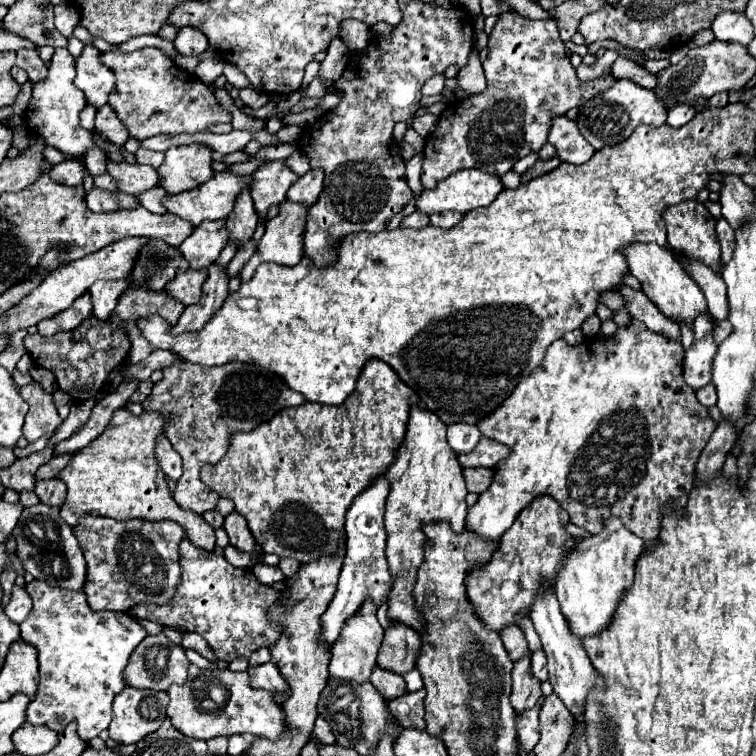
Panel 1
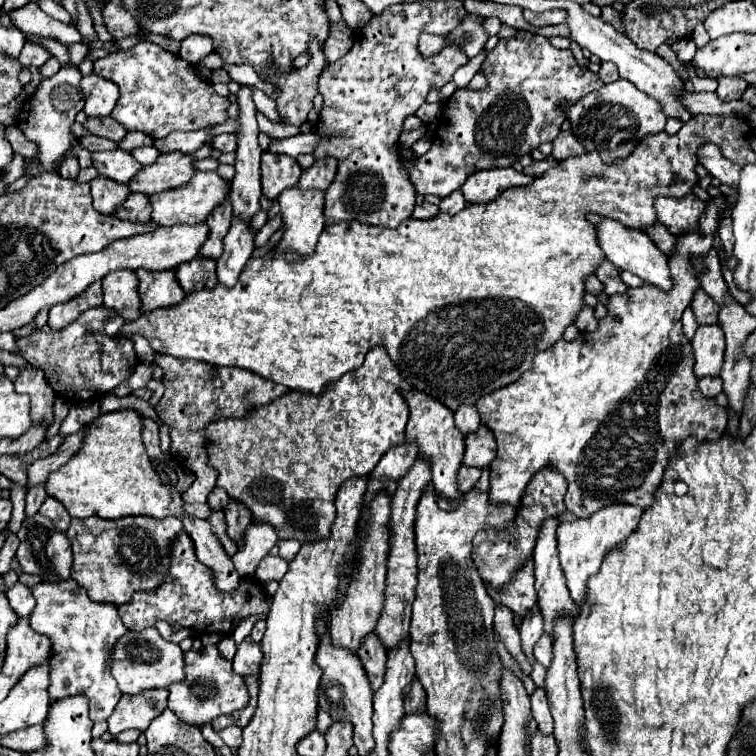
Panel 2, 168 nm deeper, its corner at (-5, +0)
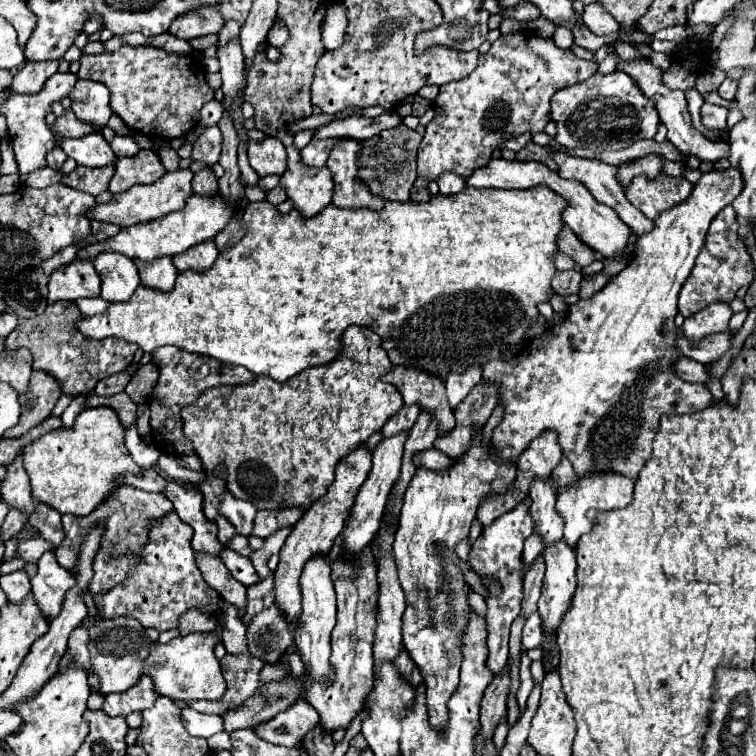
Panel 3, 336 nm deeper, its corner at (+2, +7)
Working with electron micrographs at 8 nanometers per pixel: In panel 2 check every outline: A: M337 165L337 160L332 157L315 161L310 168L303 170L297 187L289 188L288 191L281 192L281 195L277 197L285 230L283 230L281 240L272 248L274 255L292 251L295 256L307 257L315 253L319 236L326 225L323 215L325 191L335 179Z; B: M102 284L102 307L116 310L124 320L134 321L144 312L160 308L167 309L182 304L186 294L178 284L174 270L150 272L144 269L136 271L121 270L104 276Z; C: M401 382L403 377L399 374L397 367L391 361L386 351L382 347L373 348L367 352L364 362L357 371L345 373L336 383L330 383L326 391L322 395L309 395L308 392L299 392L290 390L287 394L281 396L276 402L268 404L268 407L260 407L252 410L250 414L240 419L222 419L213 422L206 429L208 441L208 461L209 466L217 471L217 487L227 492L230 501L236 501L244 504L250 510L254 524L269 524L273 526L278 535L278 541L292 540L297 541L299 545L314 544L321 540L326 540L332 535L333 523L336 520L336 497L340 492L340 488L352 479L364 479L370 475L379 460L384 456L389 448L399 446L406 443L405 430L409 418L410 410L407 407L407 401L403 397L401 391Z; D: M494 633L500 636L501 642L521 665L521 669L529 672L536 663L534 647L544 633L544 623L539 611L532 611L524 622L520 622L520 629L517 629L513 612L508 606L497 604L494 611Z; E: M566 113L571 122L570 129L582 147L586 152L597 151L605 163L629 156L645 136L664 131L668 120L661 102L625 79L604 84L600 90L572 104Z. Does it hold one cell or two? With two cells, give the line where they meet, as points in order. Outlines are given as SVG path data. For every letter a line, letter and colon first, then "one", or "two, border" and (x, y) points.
A: two, border (297, 187), (302, 190), (324, 191)
B: two, border (135, 271), (137, 295), (141, 304), (139, 309), (142, 312)
C: one
D: two, border (520, 629), (519, 643), (521, 651), (527, 662), (531, 665)
E: one

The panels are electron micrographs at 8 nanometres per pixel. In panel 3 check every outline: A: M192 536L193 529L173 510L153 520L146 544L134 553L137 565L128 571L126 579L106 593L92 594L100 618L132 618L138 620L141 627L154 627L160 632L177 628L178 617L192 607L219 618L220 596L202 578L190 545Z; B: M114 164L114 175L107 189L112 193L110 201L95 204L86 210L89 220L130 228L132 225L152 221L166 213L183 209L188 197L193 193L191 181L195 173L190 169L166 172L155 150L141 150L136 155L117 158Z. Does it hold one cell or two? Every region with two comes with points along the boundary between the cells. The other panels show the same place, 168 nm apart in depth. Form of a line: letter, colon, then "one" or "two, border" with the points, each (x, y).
A: one
B: two, border (167, 172), (153, 182), (136, 183), (112, 195)

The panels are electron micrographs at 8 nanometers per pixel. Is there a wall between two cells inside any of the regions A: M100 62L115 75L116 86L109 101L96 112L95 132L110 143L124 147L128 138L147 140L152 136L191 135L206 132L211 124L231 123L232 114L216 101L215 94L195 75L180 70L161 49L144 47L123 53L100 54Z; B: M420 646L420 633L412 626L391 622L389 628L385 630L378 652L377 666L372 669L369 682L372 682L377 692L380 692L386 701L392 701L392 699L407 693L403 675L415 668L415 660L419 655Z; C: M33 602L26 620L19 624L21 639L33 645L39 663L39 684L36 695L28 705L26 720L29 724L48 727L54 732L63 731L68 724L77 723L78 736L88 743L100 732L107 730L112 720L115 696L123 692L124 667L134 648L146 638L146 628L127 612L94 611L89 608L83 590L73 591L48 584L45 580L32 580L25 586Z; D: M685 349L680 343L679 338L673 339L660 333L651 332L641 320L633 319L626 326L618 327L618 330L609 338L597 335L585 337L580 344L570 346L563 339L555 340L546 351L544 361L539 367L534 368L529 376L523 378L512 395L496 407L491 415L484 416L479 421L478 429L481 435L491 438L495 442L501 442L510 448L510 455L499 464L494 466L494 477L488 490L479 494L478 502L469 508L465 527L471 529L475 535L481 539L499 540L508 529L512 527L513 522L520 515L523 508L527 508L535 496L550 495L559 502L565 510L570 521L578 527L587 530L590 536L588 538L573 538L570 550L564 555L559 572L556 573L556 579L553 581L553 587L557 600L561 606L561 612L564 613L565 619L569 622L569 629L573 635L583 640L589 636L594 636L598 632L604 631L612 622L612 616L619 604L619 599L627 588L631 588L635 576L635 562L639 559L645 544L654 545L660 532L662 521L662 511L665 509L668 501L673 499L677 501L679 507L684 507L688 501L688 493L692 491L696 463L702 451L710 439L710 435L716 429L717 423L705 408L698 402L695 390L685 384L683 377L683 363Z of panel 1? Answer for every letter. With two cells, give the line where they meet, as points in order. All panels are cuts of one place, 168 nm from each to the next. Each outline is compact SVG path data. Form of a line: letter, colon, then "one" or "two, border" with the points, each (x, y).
A: two, border (108, 103), (119, 120), (131, 137)
B: two, border (377, 666), (379, 665), (402, 675)
C: one
D: two, border (590, 535), (597, 533), (611, 516), (616, 516), (645, 543)

